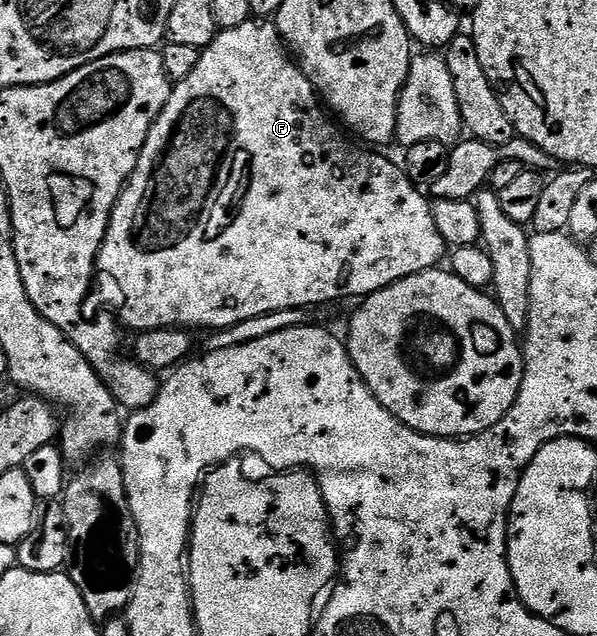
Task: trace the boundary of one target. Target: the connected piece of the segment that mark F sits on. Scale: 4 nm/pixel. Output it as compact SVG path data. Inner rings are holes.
M249 21L246 25L238 25L238 29L220 31L216 38L213 39L212 44L201 50L200 60L198 61L198 66L194 68L194 73L190 73L190 77L179 80L179 82L173 86L170 97L162 109L162 113L156 118L154 125L150 129L150 133L146 137L146 145L138 157L138 165L134 169L134 173L128 178L128 184L125 185L124 192L118 197L118 201L114 205L112 216L110 217L110 225L106 229L106 237L102 241L102 249L100 250L98 260L98 291L100 287L101 301L109 303L112 307L116 307L112 309L114 309L117 320L119 320L125 328L133 327L133 332L136 333L149 331L150 329L162 329L163 327L183 327L185 329L208 327L207 329L219 329L221 327L233 327L242 321L246 321L250 317L262 317L266 313L274 313L275 311L285 311L286 309L294 309L295 307L311 309L311 307L318 306L319 303L332 303L335 299L348 299L351 295L367 297L373 295L376 291L382 290L383 287L390 286L391 283L397 283L406 277L410 277L414 273L433 270L433 268L439 264L436 262L438 262L443 255L445 258L446 244L442 233L438 233L438 225L434 225L434 213L432 212L432 203L430 202L429 196L425 194L421 188L417 187L416 184L408 180L408 175L404 172L404 168L399 162L391 163L386 156L375 155L375 153L372 152L375 150L365 149L363 146L360 146L361 148L355 147L355 145L351 143L353 140L349 138L347 134L344 136L343 133L345 134L345 132L333 122L329 112L322 106L312 82L309 81L304 75L304 72L301 71L299 62L293 58L284 40L280 38L280 30L276 28L275 22Z

